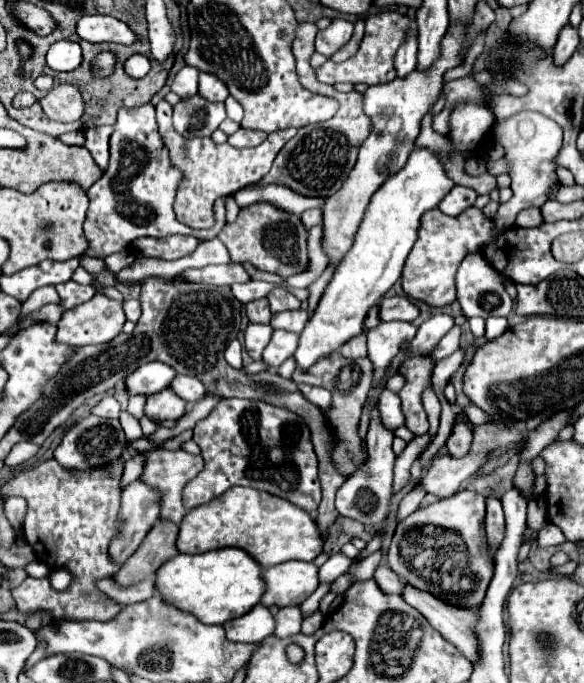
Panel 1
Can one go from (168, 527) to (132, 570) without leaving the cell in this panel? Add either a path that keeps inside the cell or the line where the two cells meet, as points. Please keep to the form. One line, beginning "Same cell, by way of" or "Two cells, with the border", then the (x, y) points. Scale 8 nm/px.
Same cell, by way of (152, 551)

